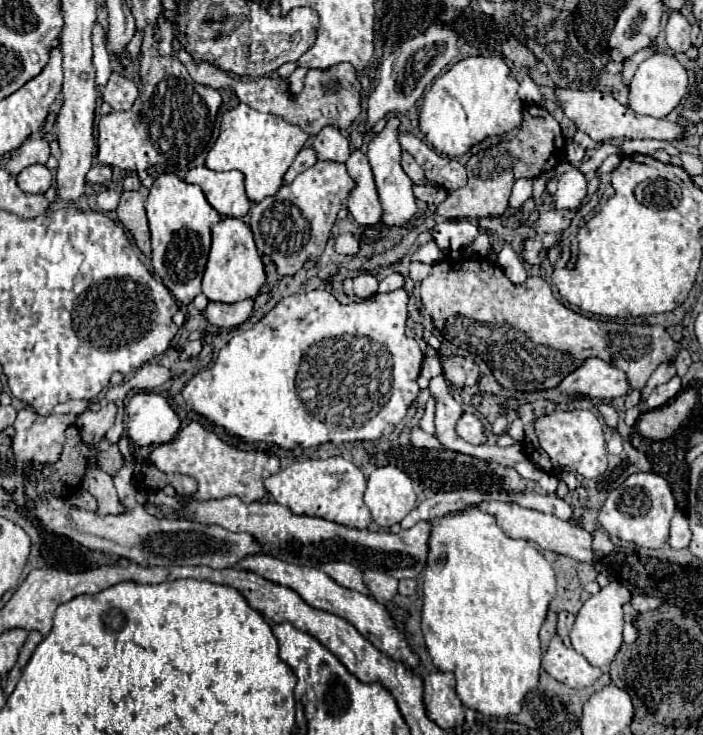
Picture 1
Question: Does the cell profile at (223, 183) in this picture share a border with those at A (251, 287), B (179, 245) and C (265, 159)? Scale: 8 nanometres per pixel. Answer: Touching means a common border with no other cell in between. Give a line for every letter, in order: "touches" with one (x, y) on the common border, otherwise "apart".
A: touches (234, 217)
B: touches (205, 197)
C: touches (232, 170)

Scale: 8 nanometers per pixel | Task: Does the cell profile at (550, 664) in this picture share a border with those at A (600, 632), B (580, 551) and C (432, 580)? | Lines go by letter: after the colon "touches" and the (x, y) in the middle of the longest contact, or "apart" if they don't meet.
A: touches (587, 660)
B: apart
C: touches (540, 660)

